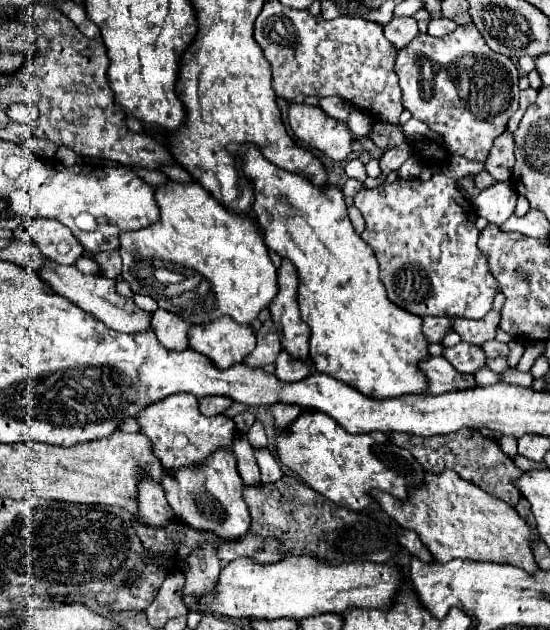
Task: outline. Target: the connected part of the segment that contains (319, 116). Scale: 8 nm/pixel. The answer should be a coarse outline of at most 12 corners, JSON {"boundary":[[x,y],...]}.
{"boundary":[[290,104],[296,138],[334,162],[352,152],[346,124],[318,106]]}

